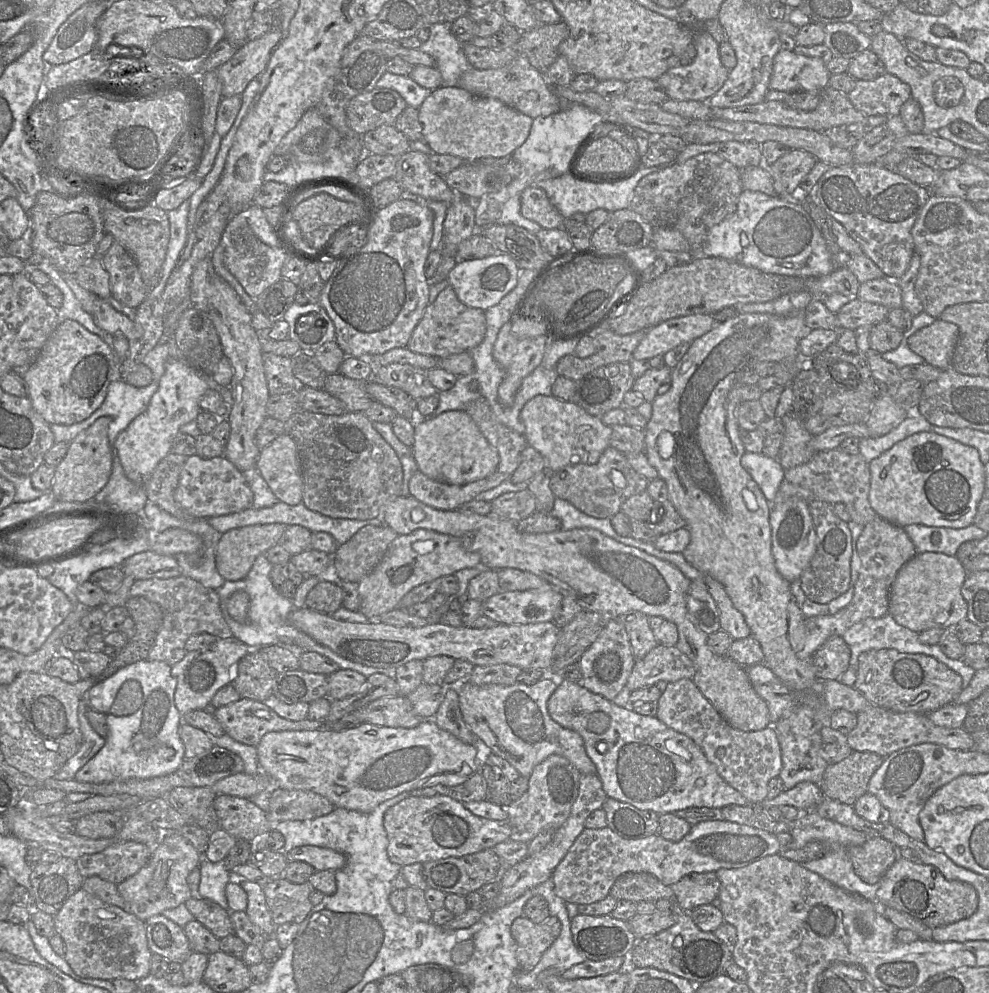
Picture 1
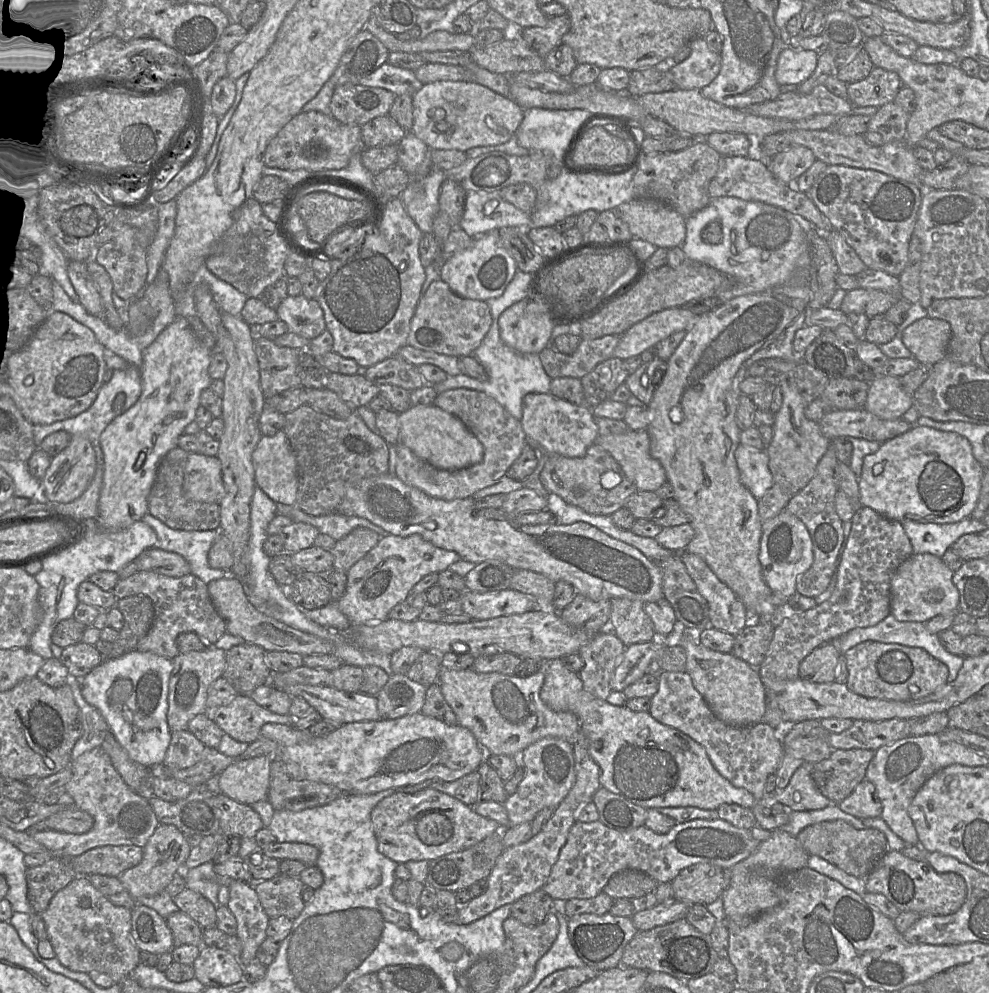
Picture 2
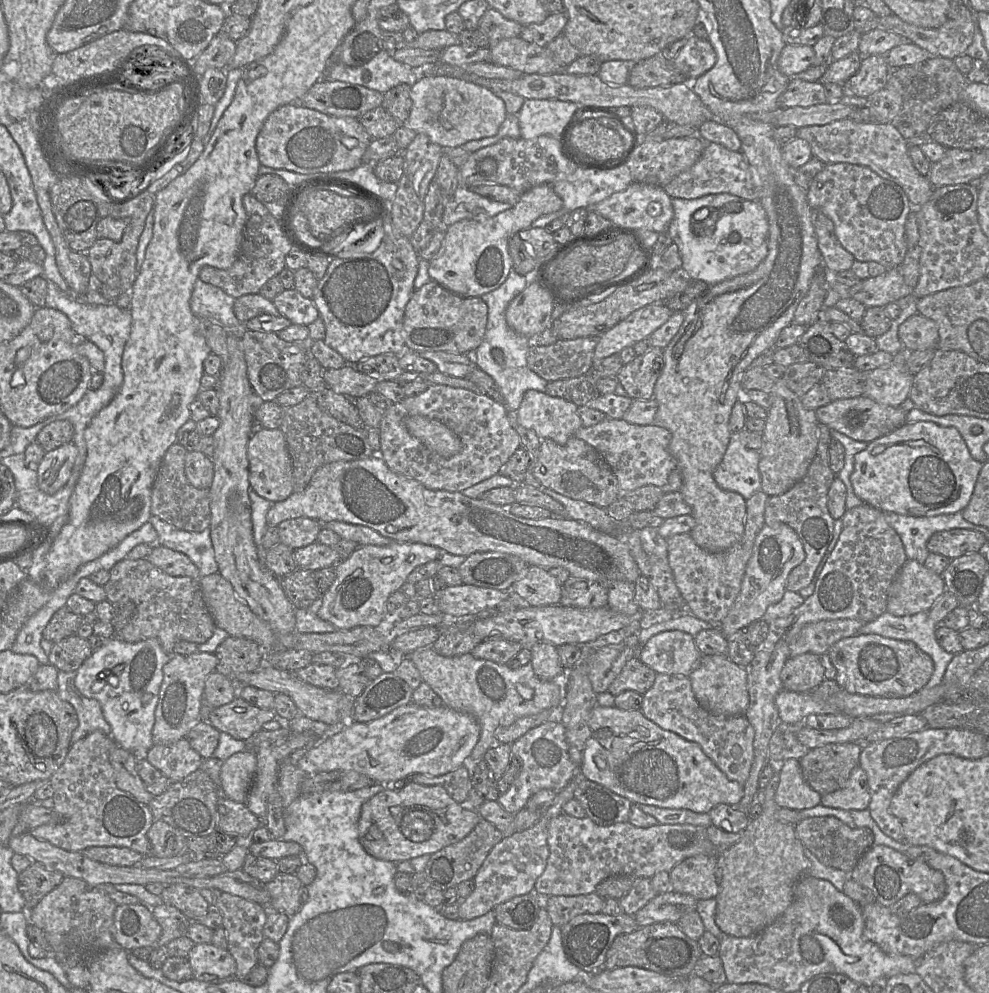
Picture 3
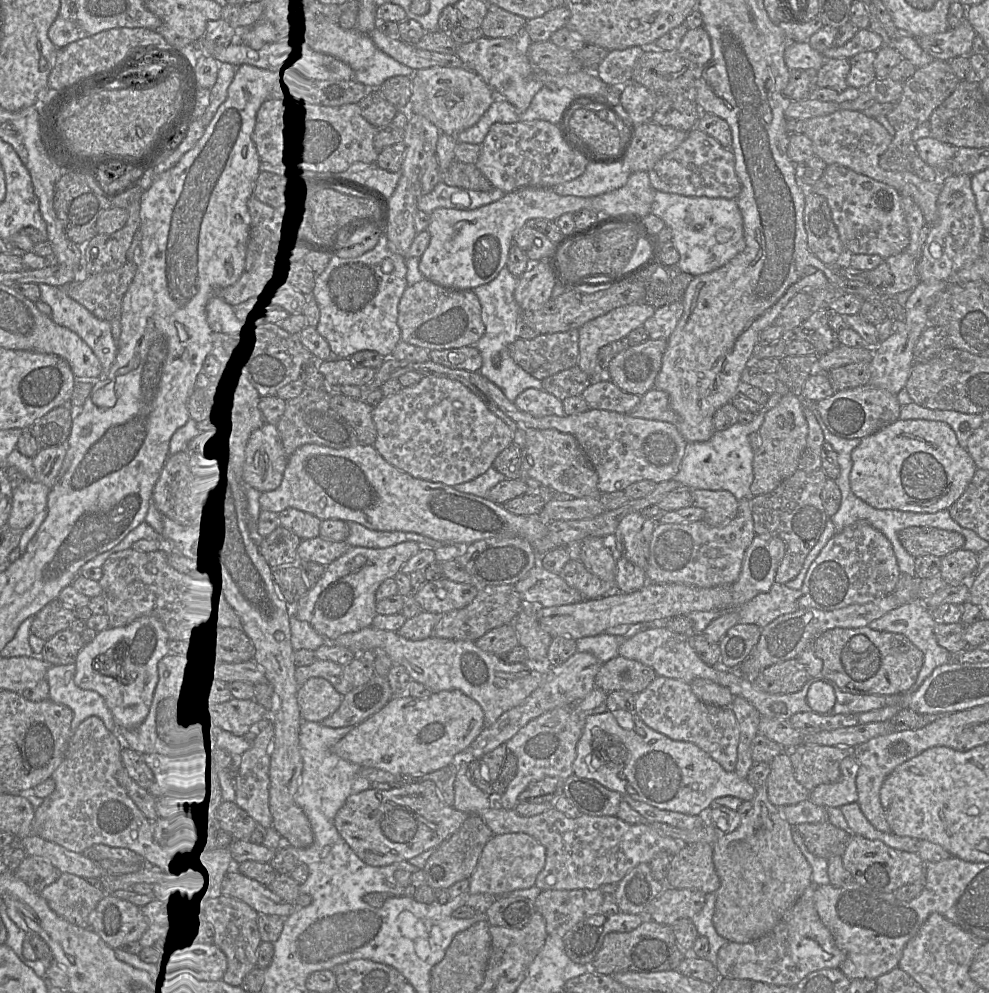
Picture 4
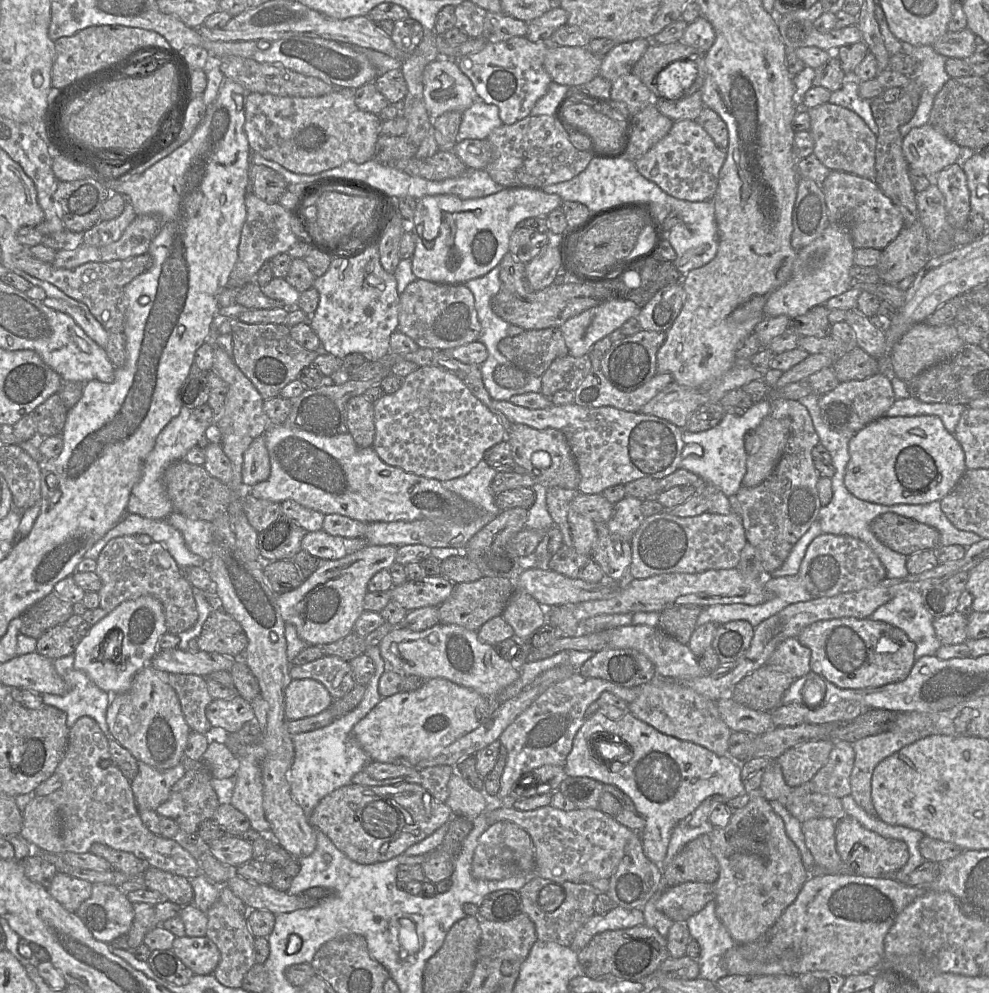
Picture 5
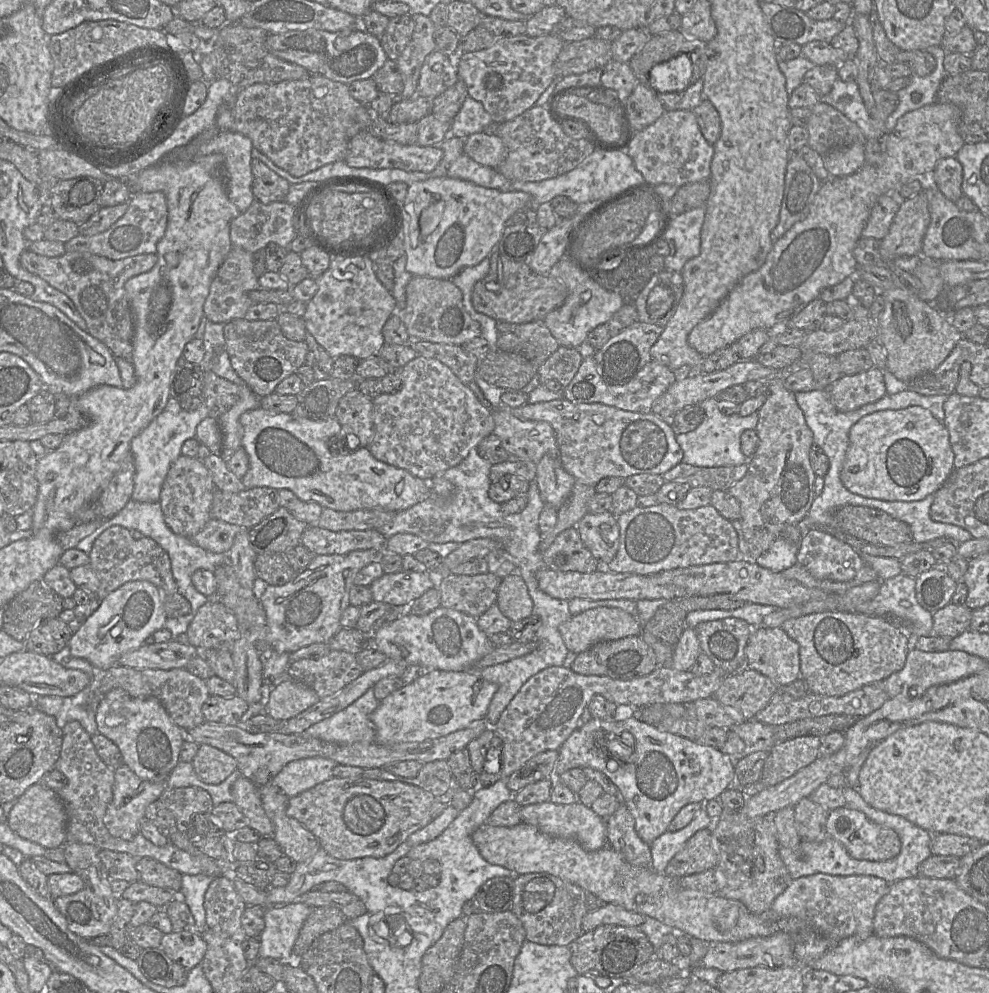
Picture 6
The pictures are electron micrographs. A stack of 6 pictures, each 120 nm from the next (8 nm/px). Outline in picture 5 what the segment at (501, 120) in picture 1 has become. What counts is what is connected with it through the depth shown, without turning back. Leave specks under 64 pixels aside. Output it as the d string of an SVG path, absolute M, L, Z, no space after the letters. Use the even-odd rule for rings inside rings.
M449 58L430 62L422 82L425 107L432 119L449 111L464 112L480 99L471 80Z

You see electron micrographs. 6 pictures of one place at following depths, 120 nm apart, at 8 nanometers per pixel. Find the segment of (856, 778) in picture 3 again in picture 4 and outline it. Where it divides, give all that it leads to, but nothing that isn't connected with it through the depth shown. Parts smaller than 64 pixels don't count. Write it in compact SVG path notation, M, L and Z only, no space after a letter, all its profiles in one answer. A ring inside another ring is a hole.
M852 754L840 762L840 778L834 783L820 784L810 794L810 800L825 808L838 807L857 802L856 776L859 763Z

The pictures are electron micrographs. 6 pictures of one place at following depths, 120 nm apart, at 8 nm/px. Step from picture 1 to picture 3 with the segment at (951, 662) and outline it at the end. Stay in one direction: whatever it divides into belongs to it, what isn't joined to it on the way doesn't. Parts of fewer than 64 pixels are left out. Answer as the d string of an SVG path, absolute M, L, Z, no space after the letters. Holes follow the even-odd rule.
M885 611L875 620L863 624L858 633L878 634L886 638L915 643L934 663L932 676L925 685L926 688L932 688L943 681L946 668L954 655L945 651L937 642L935 636L937 626L930 619L928 611L905 616L894 616Z

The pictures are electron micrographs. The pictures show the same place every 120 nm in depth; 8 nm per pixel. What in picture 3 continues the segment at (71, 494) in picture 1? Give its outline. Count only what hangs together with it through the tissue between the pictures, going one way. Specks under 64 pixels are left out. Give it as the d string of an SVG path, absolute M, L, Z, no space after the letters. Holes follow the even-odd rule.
M74 443L64 444L46 452L36 469L38 488L47 494L55 494L69 480L78 456Z

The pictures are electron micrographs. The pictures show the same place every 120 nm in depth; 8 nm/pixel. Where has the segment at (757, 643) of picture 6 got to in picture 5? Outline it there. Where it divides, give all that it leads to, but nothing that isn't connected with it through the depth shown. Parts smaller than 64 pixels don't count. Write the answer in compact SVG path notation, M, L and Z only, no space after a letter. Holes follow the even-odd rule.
M788 638L778 645L767 665L779 667L798 679L811 672L810 658L811 653L807 647L796 638Z

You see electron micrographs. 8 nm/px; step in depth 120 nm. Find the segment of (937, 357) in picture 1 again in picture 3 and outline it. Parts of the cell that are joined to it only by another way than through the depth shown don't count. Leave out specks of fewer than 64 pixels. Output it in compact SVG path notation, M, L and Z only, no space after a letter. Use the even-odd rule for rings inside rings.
M919 313L909 317L899 326L898 337L907 352L938 348L937 324Z

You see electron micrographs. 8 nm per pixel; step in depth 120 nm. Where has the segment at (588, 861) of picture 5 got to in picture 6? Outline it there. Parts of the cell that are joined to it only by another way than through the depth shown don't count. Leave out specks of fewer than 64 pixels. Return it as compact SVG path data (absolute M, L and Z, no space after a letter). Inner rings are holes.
M546 801L522 806L519 815L522 822L534 826L543 834L555 838L574 840L587 851L596 851L608 845L605 819L579 801L567 805Z

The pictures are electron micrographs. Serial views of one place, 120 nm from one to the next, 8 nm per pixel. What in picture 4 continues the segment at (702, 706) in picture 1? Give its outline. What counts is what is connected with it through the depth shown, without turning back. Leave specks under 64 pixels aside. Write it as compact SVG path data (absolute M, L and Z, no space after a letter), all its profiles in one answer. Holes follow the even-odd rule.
M656 677L635 696L635 713L651 729L672 740L691 742L706 752L726 771L735 771L740 728L730 707L719 707L699 700L690 683Z

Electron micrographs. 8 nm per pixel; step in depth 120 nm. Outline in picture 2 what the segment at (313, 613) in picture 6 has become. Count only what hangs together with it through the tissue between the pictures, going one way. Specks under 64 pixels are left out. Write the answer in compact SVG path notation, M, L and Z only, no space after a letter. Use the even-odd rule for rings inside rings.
M389 534L348 570L346 590L337 601L337 607L351 625L382 622L389 619L389 612L405 601L412 587L423 577L449 569L451 564L459 560L461 557L456 552L436 547L419 534Z

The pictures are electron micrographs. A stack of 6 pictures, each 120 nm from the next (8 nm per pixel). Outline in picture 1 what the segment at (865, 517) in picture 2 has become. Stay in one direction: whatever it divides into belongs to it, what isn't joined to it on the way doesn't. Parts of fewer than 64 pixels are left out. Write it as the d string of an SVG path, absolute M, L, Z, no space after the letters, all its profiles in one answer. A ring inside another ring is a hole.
M880 517L863 526L855 549L860 559L860 569L857 580L852 586L852 599L847 606L833 615L805 618L804 646L796 652L800 660L810 660L827 639L832 636L842 636L854 624L867 618L880 618L887 614L891 585L902 566L917 554L904 529Z

